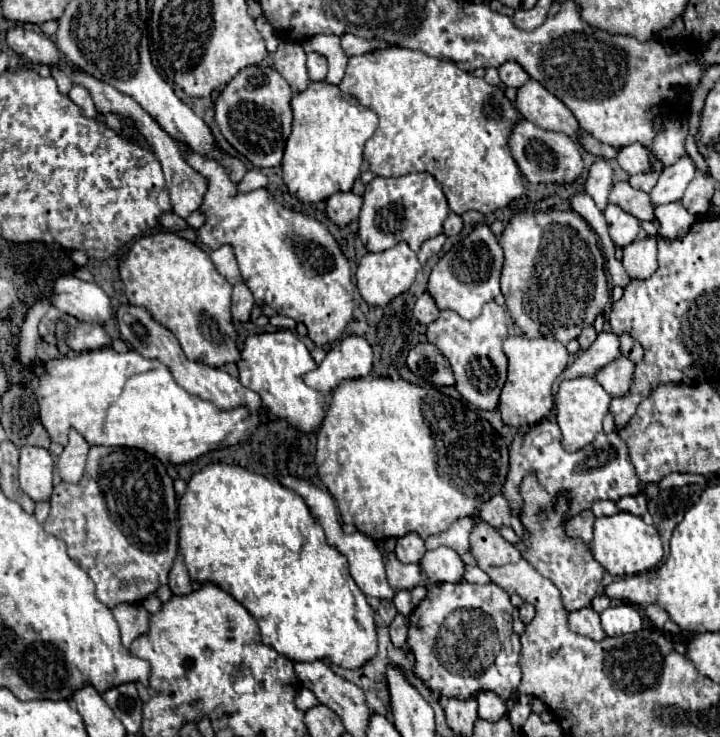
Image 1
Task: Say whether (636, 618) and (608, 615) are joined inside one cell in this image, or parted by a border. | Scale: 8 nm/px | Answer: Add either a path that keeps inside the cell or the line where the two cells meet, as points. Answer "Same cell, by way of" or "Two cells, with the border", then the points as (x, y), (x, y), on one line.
Same cell, by way of (621, 613)

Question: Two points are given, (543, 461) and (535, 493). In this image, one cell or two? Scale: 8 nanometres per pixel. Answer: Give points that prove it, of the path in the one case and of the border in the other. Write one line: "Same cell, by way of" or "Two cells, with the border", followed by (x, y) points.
Two cells, with the border (523, 509), (523, 499), (519, 494), (519, 486), (522, 479), (530, 473), (535, 473), (538, 476), (540, 483), (548, 493), (555, 494)

